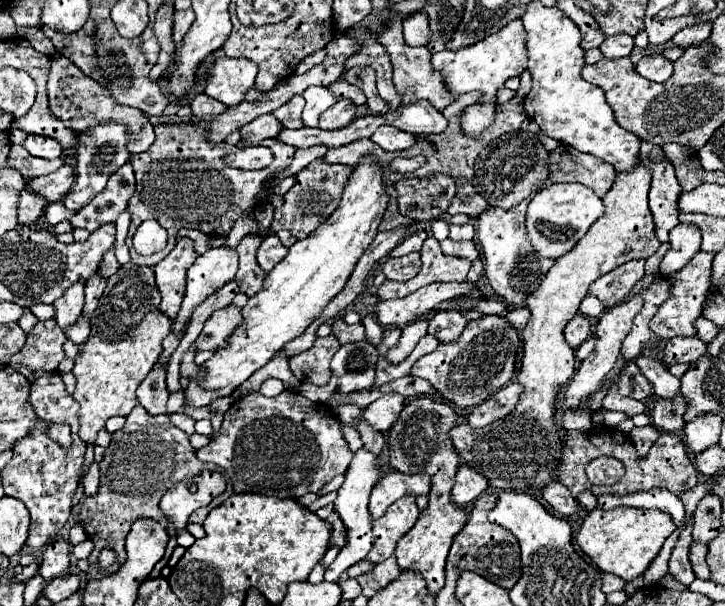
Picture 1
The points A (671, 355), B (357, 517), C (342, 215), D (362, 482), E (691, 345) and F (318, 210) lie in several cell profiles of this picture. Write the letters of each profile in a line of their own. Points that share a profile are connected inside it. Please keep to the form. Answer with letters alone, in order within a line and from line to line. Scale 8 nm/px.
A E
B D
C
F

